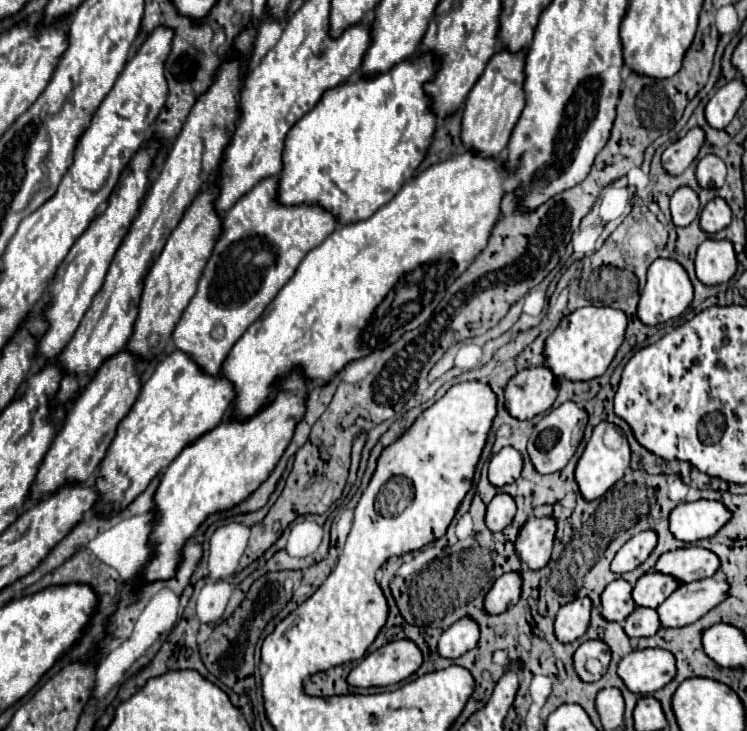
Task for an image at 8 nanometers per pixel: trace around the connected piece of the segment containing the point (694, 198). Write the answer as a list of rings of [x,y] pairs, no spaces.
[[[678,187],[670,199],[674,225],[690,225],[700,211],[698,193],[690,187]]]

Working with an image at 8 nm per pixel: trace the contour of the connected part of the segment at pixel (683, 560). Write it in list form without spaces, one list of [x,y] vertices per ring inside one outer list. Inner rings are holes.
[[[688,547],[678,549],[678,553],[676,551],[664,553],[656,563],[656,571],[674,575],[682,583],[712,577],[718,569],[720,569],[718,555],[702,547]]]

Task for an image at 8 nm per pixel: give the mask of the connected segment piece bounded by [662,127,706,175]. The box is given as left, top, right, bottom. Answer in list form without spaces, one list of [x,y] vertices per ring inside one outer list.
[[[692,127],[682,139],[678,139],[676,143],[672,143],[664,155],[662,155],[662,165],[668,173],[672,175],[680,175],[698,155],[702,143],[704,143],[704,129],[700,127]]]

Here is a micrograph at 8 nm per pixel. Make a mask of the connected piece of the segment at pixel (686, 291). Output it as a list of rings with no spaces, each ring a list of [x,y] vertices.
[[[656,259],[648,269],[648,281],[644,287],[644,293],[638,303],[638,317],[646,325],[658,325],[672,317],[678,317],[684,313],[684,309],[690,305],[694,297],[692,281],[684,269],[682,263],[676,259]]]

